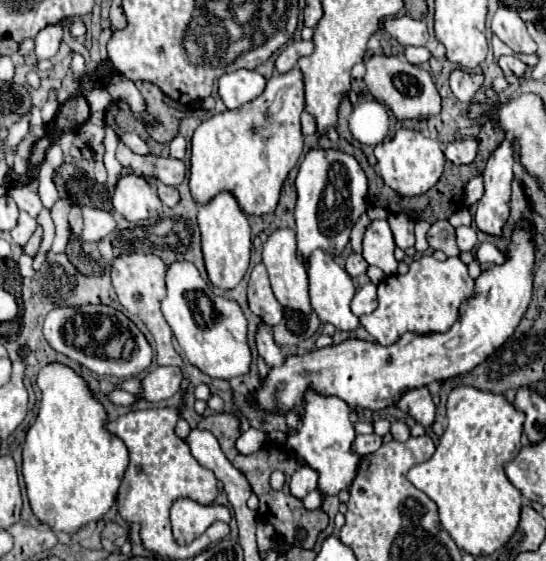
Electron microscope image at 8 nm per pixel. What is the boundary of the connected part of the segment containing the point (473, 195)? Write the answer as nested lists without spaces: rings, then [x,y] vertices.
[[[478,175],[478,177],[474,177],[466,185],[466,191],[464,191],[464,203],[466,203],[466,207],[470,207],[472,203],[480,201],[482,195],[484,195],[484,179],[482,179],[482,175]]]

